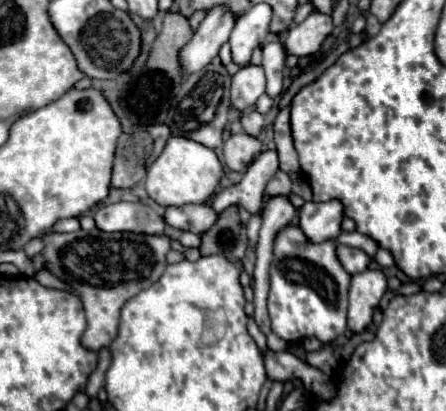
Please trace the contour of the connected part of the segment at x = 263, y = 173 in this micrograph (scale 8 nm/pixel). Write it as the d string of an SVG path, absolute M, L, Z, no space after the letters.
M267 150L261 152L247 168L247 172L243 174L243 180L223 188L215 200L211 202L211 206L217 212L223 212L229 206L243 206L251 216L259 214L263 208L263 192L265 186L269 184L269 180L277 174L279 170L279 158L275 150Z

